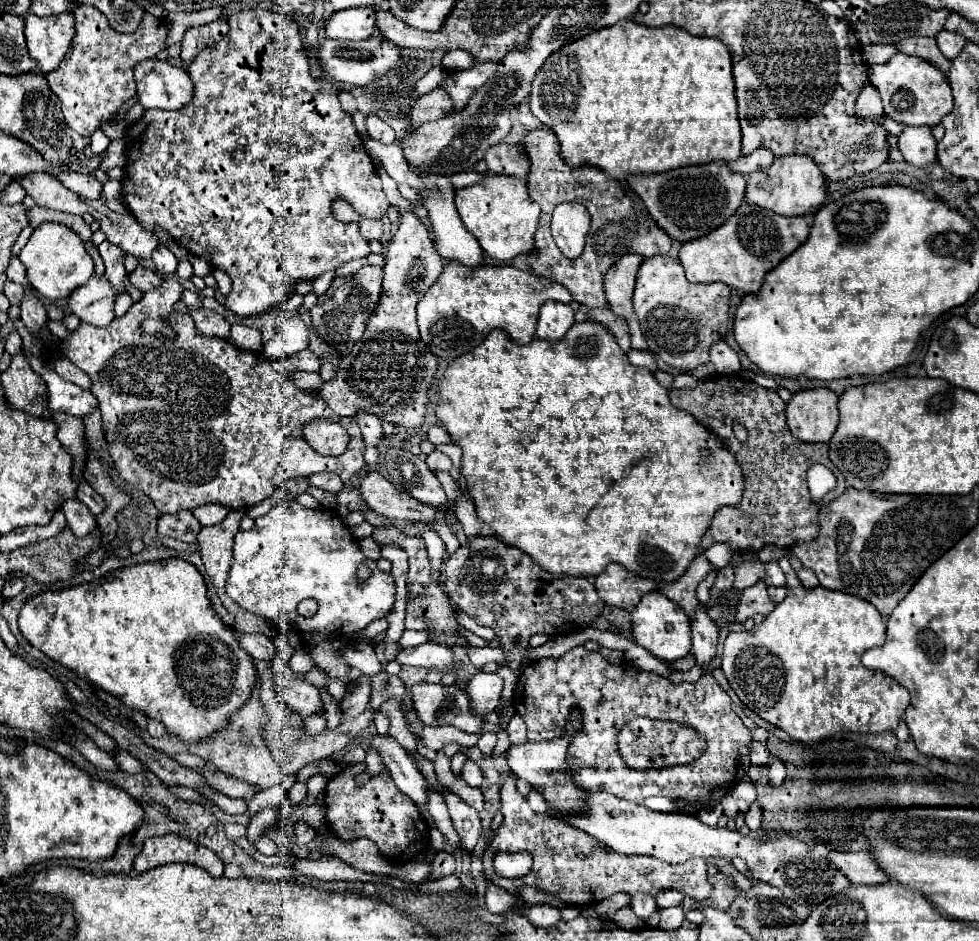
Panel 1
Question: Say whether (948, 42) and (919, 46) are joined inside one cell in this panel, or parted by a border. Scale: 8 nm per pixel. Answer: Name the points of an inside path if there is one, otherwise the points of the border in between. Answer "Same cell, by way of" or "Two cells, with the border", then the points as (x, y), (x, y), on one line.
Two cells, with the border (936, 38), (940, 51), (944, 54), (944, 57), (946, 57), (946, 59), (949, 59), (951, 62)

